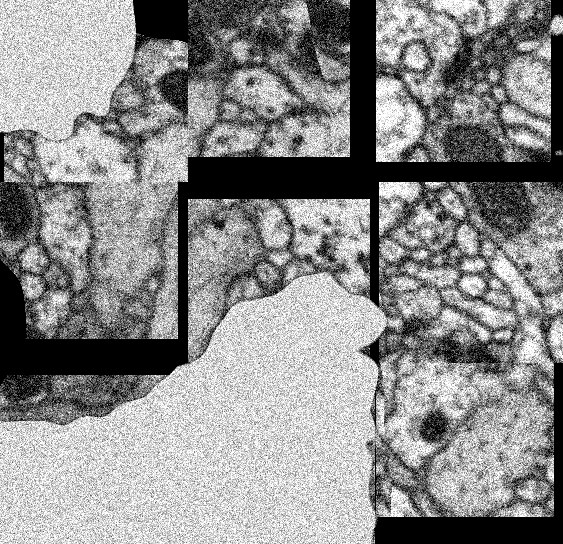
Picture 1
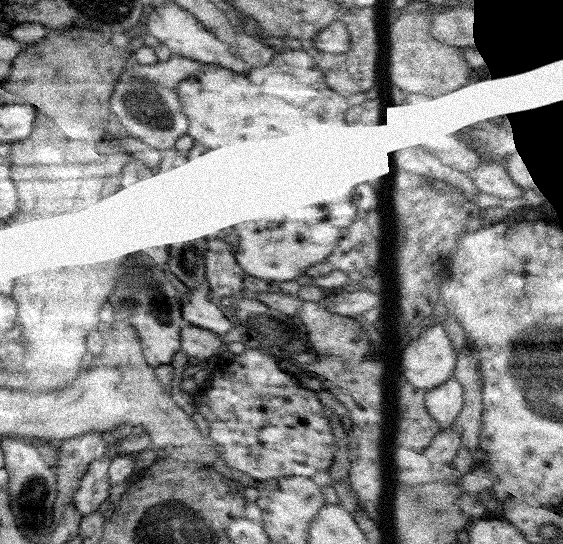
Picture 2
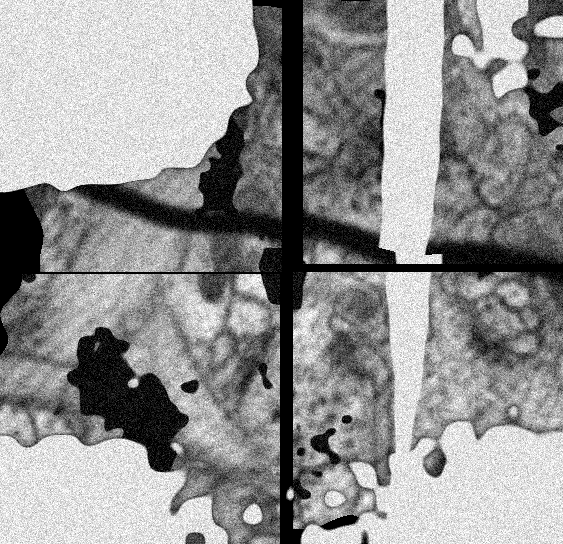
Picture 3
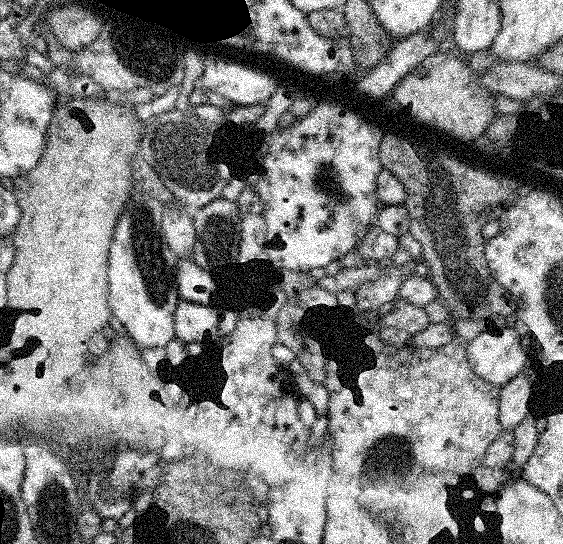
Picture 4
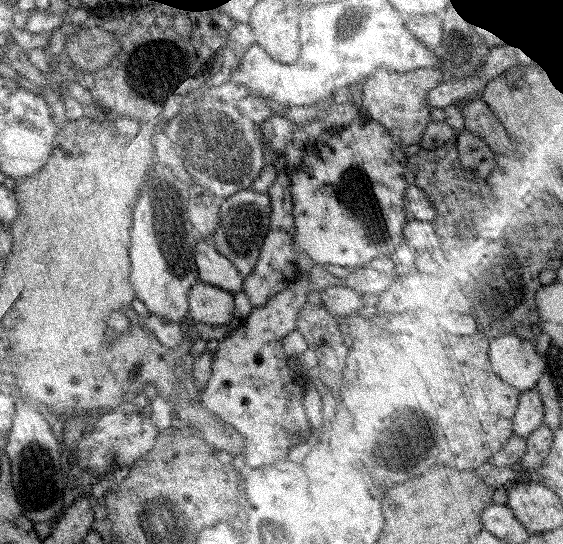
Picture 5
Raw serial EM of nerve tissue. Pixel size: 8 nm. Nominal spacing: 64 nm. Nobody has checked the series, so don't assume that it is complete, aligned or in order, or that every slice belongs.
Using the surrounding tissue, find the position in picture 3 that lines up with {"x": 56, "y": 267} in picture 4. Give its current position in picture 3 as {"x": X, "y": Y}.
{"x": 127, "y": 247}

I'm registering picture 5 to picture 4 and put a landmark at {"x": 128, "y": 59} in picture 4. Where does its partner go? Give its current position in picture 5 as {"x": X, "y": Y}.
{"x": 139, "y": 83}

